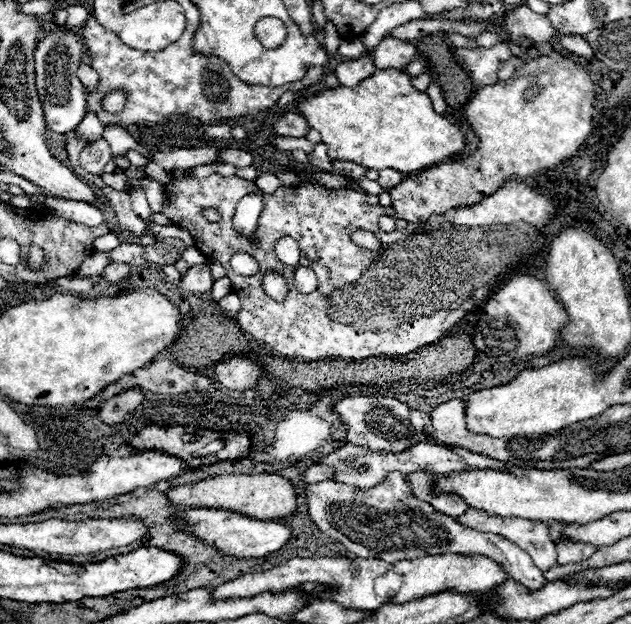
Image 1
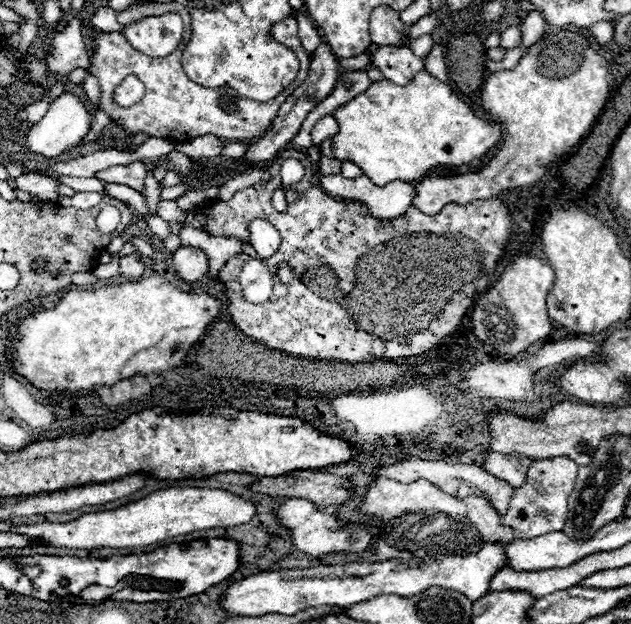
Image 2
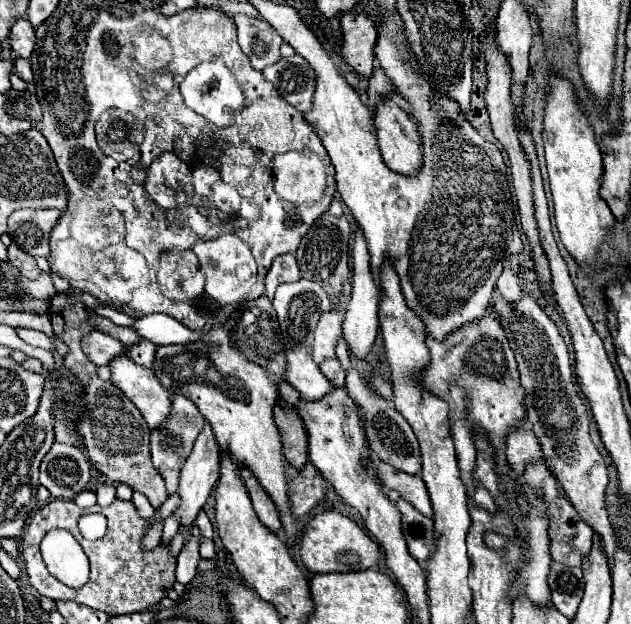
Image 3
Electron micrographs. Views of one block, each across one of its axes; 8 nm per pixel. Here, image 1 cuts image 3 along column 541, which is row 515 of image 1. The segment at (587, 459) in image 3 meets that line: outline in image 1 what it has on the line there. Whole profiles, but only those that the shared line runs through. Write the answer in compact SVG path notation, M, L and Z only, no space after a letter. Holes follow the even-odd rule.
M390 474L382 484L372 488L356 488L332 480L304 484L306 514L320 532L340 542L358 558L378 558L386 562L436 556L436 554L484 554L494 558L506 574L528 590L542 590L544 574L532 564L530 556L510 540L498 534L482 534L468 530L458 520L436 512L428 502L418 500L406 486L402 474Z

